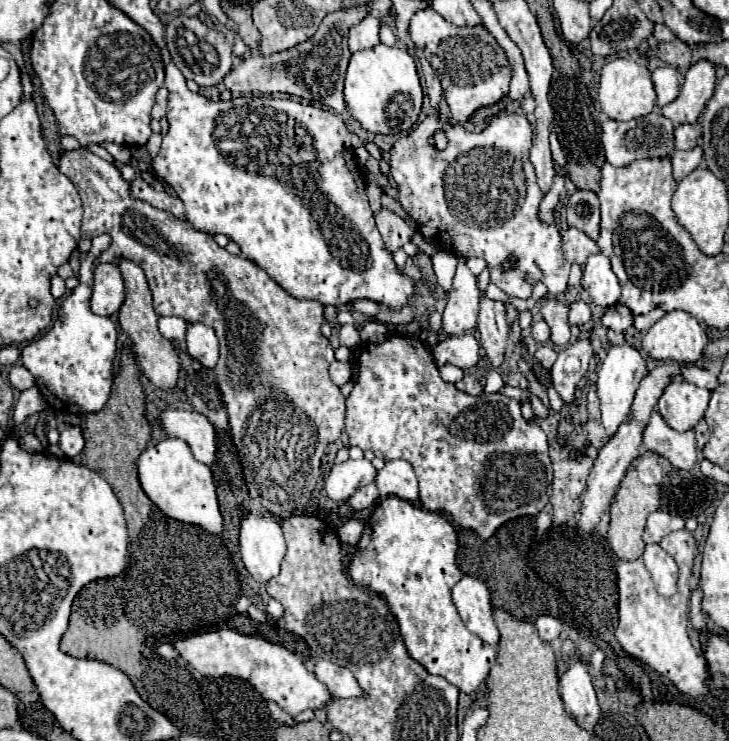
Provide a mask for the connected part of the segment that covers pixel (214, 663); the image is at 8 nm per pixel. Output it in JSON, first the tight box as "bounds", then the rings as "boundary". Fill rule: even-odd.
{"bounds":[173,628,333,716],"boundary":[[[223,628],[177,640],[173,646],[181,654],[181,658],[187,660],[203,676],[217,678],[231,674],[233,678],[249,680],[253,688],[263,694],[265,700],[275,700],[291,716],[307,708],[325,710],[325,706],[333,702],[333,694],[329,692],[329,688],[325,688],[325,684],[321,684],[317,676],[309,672],[293,652],[285,650],[283,646],[265,642],[259,636],[243,636],[235,630]]]}

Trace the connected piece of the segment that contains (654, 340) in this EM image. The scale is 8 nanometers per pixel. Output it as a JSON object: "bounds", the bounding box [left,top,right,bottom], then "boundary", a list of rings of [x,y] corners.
{"bounds":[643,310,707,362],"boundary":[[[683,310],[665,314],[645,336],[643,348],[661,362],[697,362],[707,346],[707,334],[701,324]]]}

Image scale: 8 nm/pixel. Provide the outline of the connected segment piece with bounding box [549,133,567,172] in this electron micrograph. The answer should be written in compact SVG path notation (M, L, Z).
M551 133L549 136L549 140L552 158L556 163L558 163L559 167L562 169L563 172L567 172L566 158L559 144L557 135L555 133Z

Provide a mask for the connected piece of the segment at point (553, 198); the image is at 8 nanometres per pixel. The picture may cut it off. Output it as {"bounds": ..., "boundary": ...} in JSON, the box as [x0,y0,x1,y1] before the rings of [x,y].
{"bounds":[539,166,565,224],"boundary":[[[555,166],[555,180],[553,180],[553,188],[545,194],[545,198],[541,200],[541,204],[539,204],[539,220],[541,222],[545,222],[545,224],[553,224],[555,222],[555,210],[557,210],[557,204],[559,204],[559,196],[561,196],[561,190],[565,188],[563,186],[563,182],[565,182],[565,178],[559,174],[559,170],[557,170],[557,166]]]}

